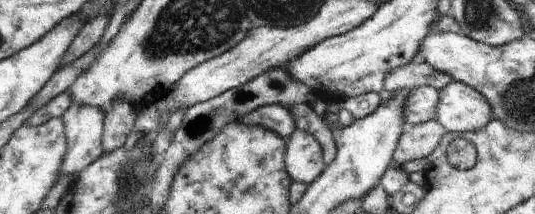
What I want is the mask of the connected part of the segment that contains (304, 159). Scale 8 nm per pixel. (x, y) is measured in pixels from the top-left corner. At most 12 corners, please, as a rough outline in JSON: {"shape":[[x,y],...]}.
{"shape":[[303,130],[287,139],[293,182],[313,183],[326,166],[320,143]]}

